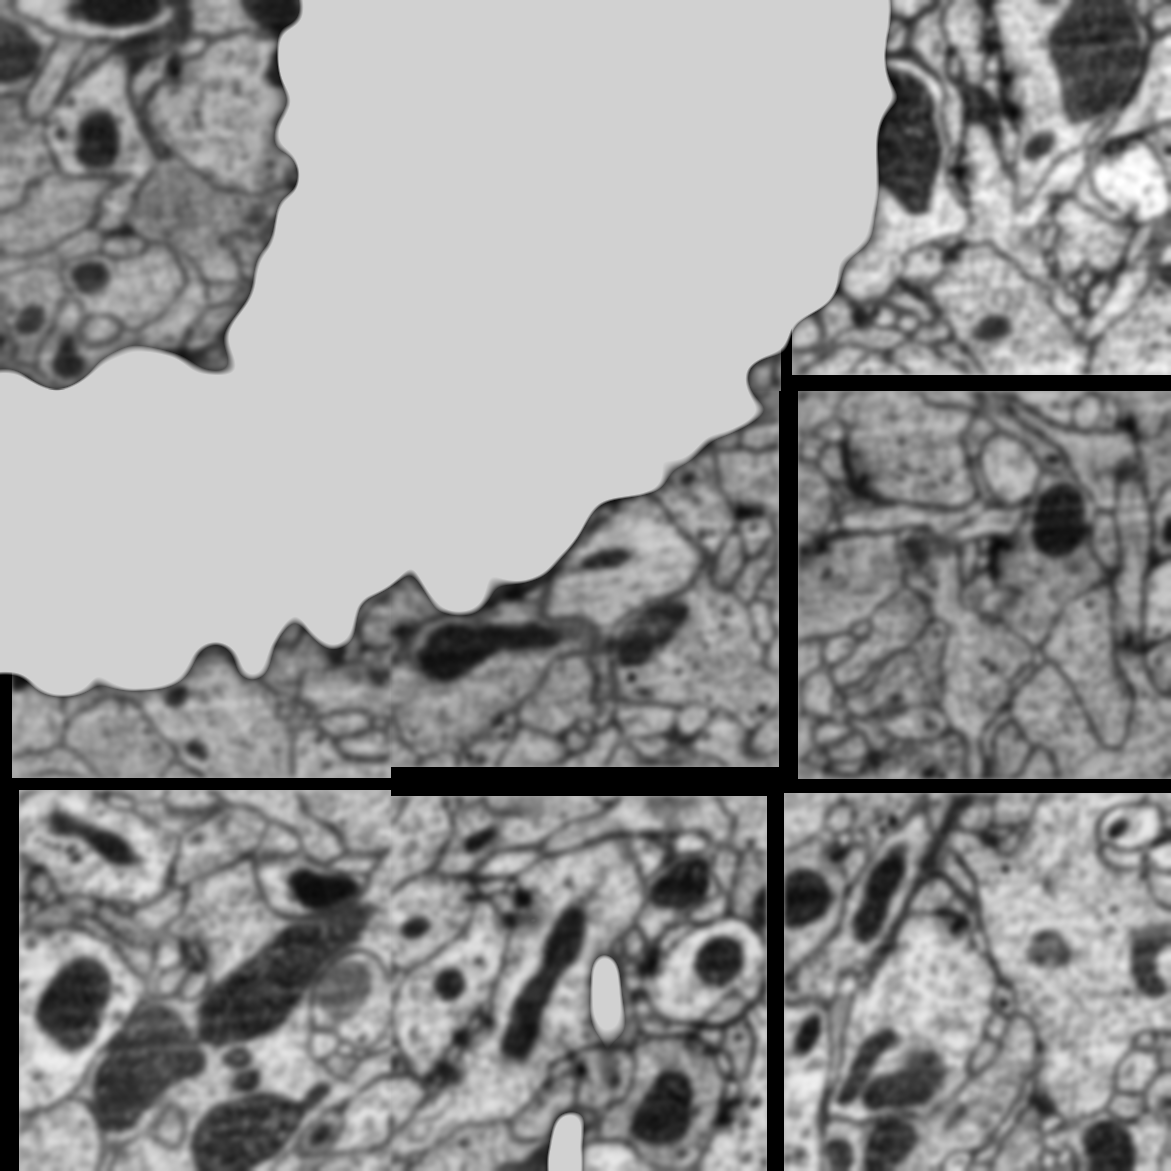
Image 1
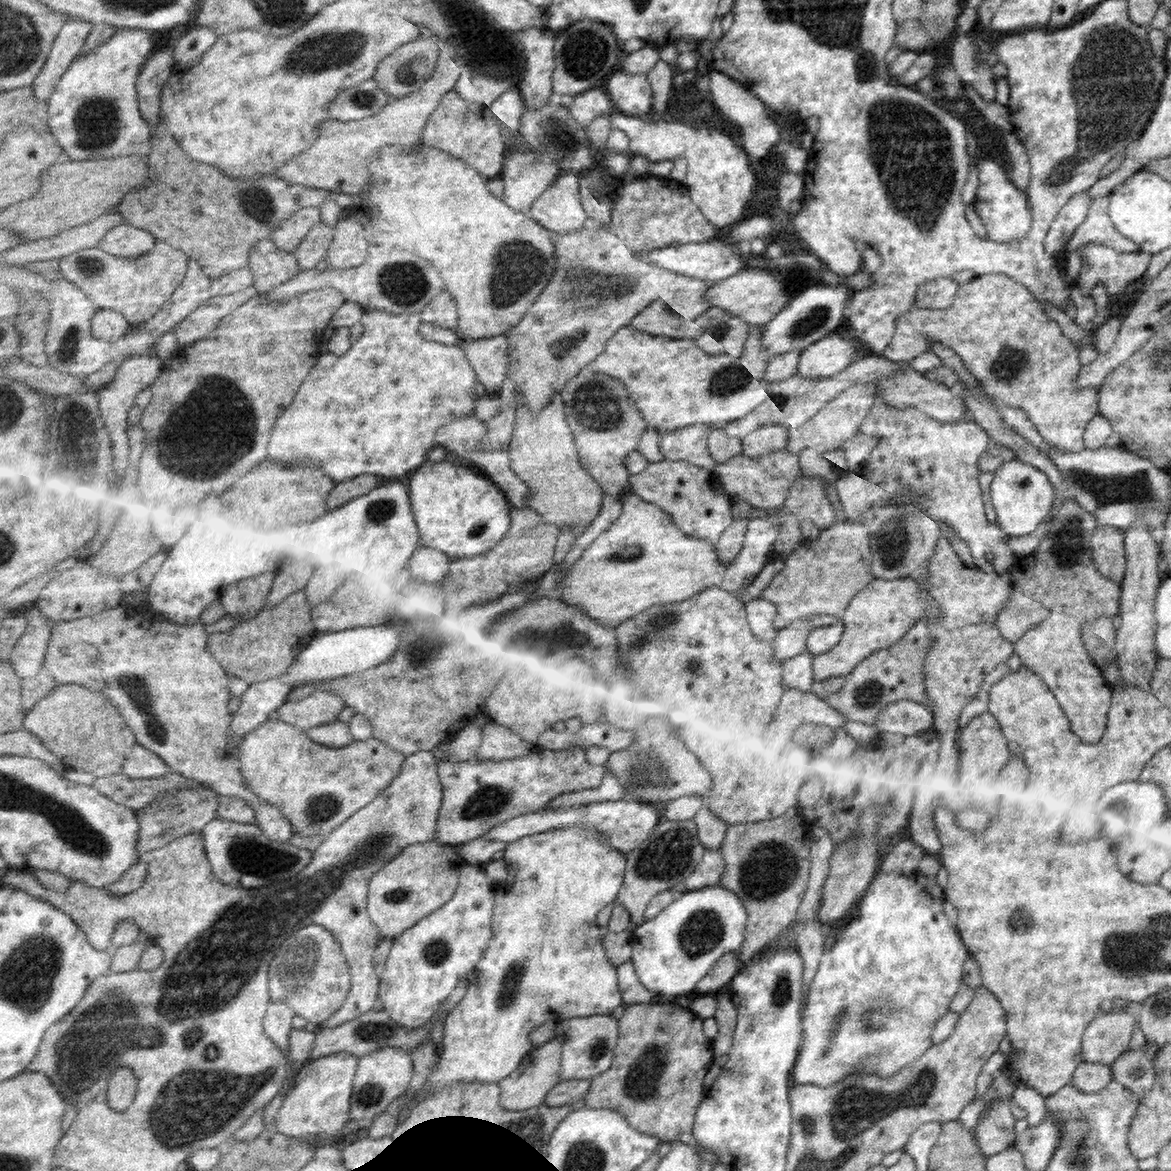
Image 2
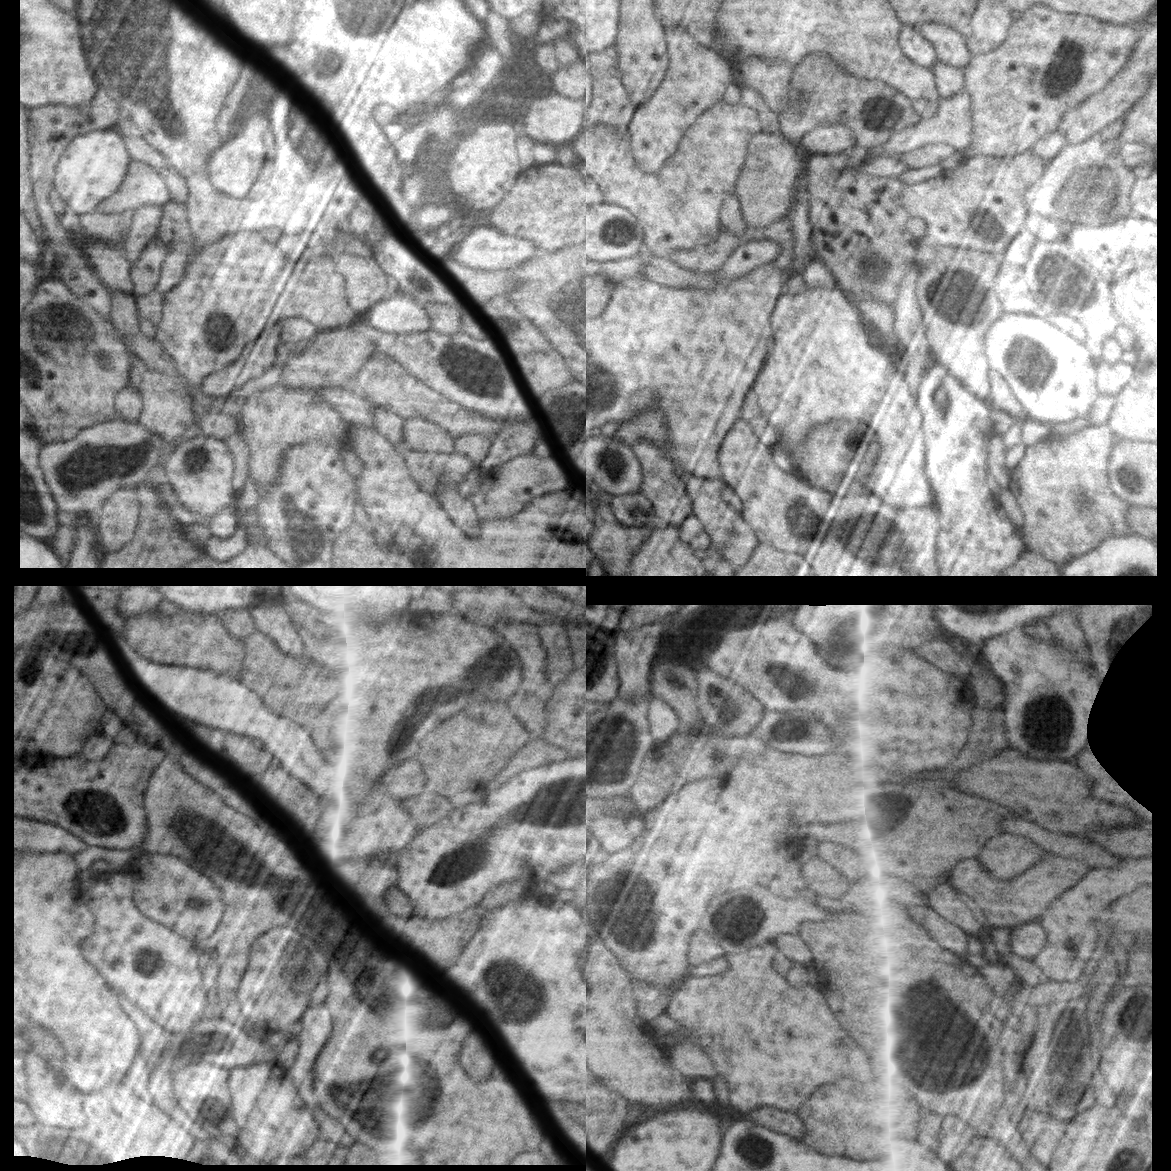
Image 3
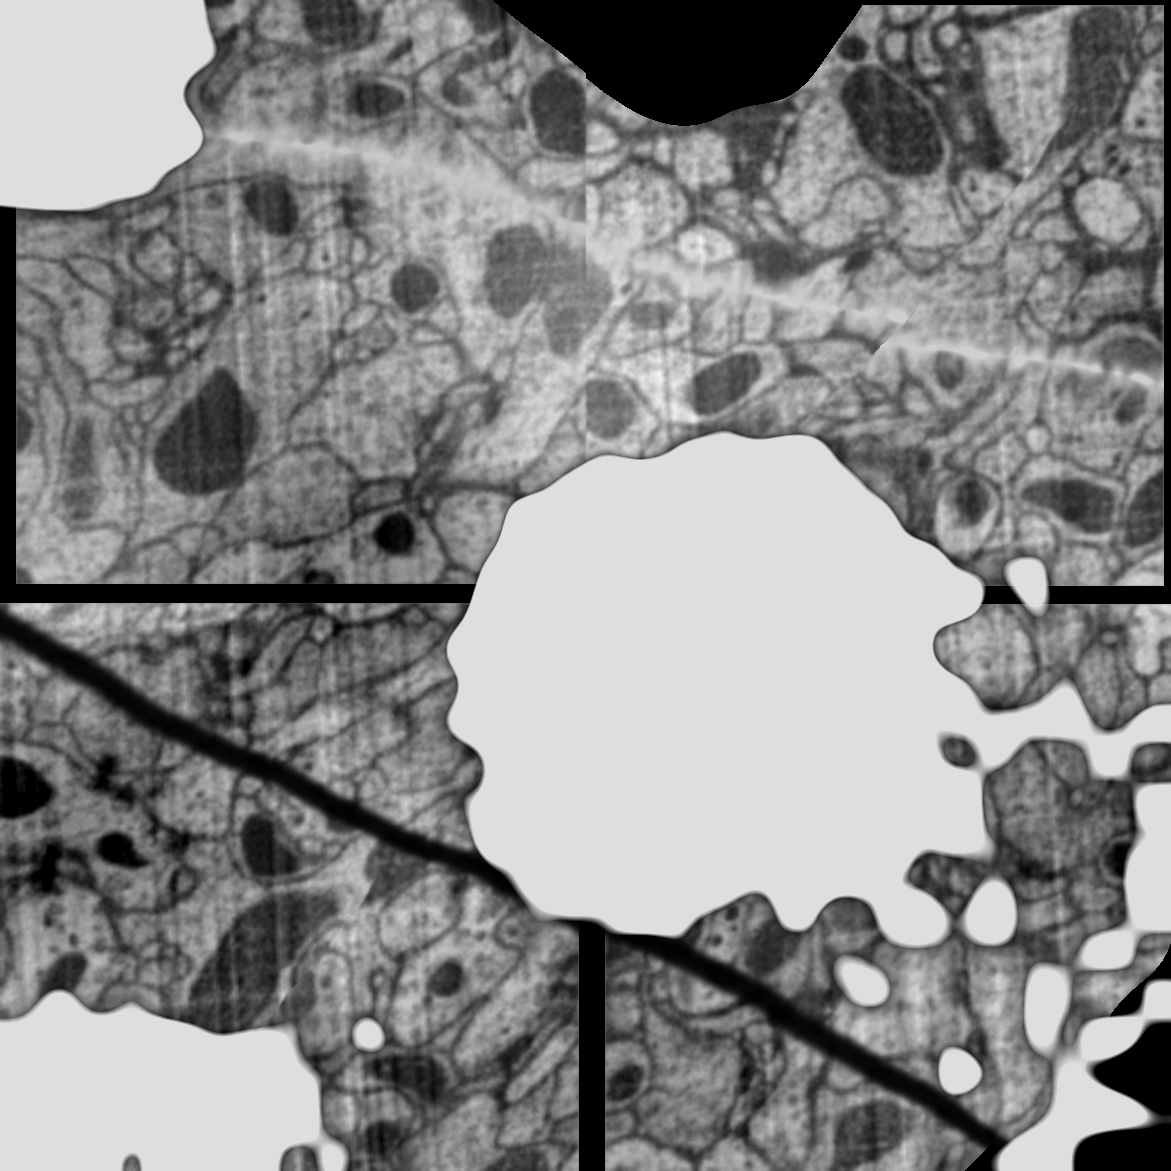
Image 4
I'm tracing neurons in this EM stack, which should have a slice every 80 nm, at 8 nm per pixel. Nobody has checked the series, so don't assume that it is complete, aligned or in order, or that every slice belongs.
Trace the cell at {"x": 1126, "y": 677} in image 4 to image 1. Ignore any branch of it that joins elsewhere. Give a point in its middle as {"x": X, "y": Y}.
{"x": 1159, "y": 659}

